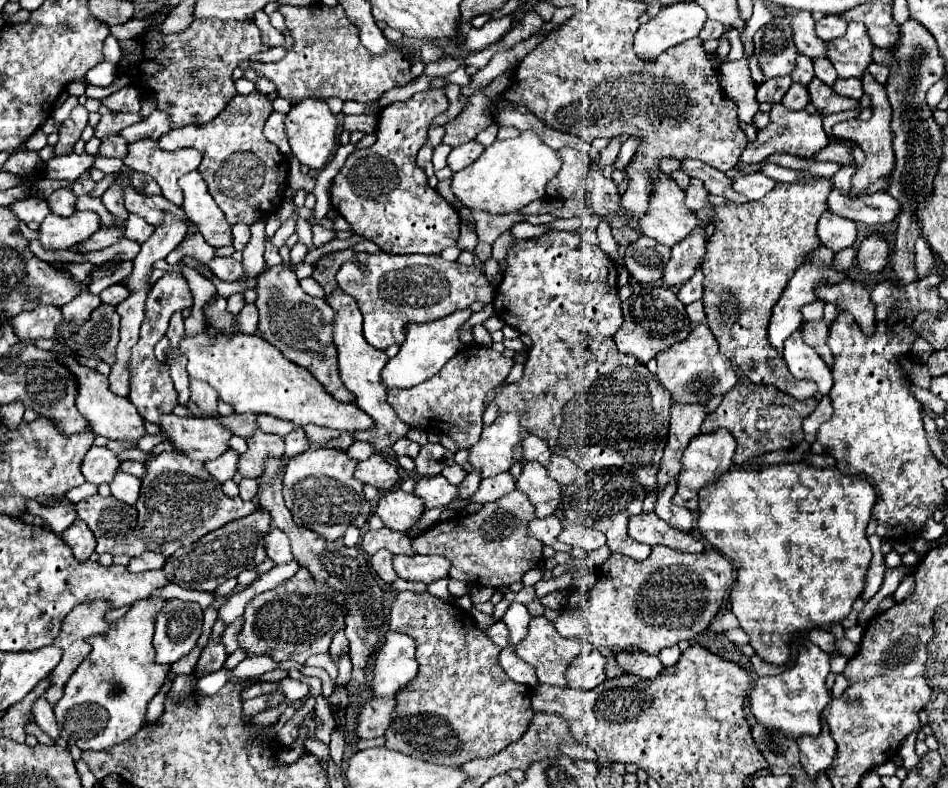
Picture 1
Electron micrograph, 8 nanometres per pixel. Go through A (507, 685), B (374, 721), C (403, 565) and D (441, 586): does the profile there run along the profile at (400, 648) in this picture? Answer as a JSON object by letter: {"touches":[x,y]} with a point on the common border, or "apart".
{"A":{"touches":[414,657]},"B":{"touches":[384,697]},"C":"apart","D":"apart"}

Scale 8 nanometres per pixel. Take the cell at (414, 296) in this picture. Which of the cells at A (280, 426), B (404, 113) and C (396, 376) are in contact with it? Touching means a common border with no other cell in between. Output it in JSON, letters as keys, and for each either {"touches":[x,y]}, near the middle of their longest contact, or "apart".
{"A":"apart","B":{"touches":[410,253]},"C":{"touches":[431,321]}}

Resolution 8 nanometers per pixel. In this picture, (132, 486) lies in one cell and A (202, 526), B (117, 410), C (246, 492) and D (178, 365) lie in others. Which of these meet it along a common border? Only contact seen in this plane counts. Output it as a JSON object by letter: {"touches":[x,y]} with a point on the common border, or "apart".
{"A":{"touches":[139,491]},"B":"apart","C":"apart","D":"apart"}

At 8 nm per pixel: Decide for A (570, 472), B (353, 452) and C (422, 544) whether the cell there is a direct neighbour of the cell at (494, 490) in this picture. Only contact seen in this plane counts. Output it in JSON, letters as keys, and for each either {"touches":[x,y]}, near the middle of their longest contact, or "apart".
{"A":"apart","B":"apart","C":{"touches":[500,497]}}

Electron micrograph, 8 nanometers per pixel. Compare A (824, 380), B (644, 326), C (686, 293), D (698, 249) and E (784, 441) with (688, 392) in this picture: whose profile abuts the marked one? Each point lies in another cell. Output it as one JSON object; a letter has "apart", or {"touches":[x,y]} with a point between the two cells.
{"A":"apart","B":{"touches":[676,343]},"C":"apart","D":"apart","E":{"touches":[734,385]}}

